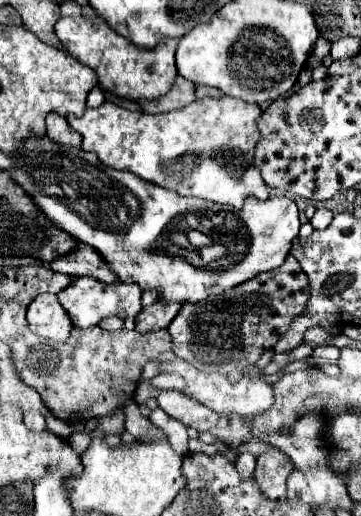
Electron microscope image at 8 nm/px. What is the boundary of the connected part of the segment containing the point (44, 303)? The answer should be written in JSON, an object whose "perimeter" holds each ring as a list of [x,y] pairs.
{"perimeter":[[[38,294],[28,306],[26,320],[32,332],[58,342],[64,342],[72,330],[72,322],[68,314],[64,314],[56,294]]]}

